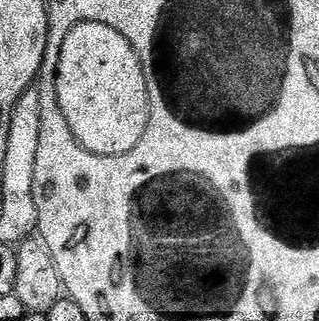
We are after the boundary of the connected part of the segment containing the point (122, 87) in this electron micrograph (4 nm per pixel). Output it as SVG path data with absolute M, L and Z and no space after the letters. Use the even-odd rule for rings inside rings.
M79 22L62 45L55 87L70 131L91 154L124 155L140 143L148 127L148 84L136 50L116 29Z

